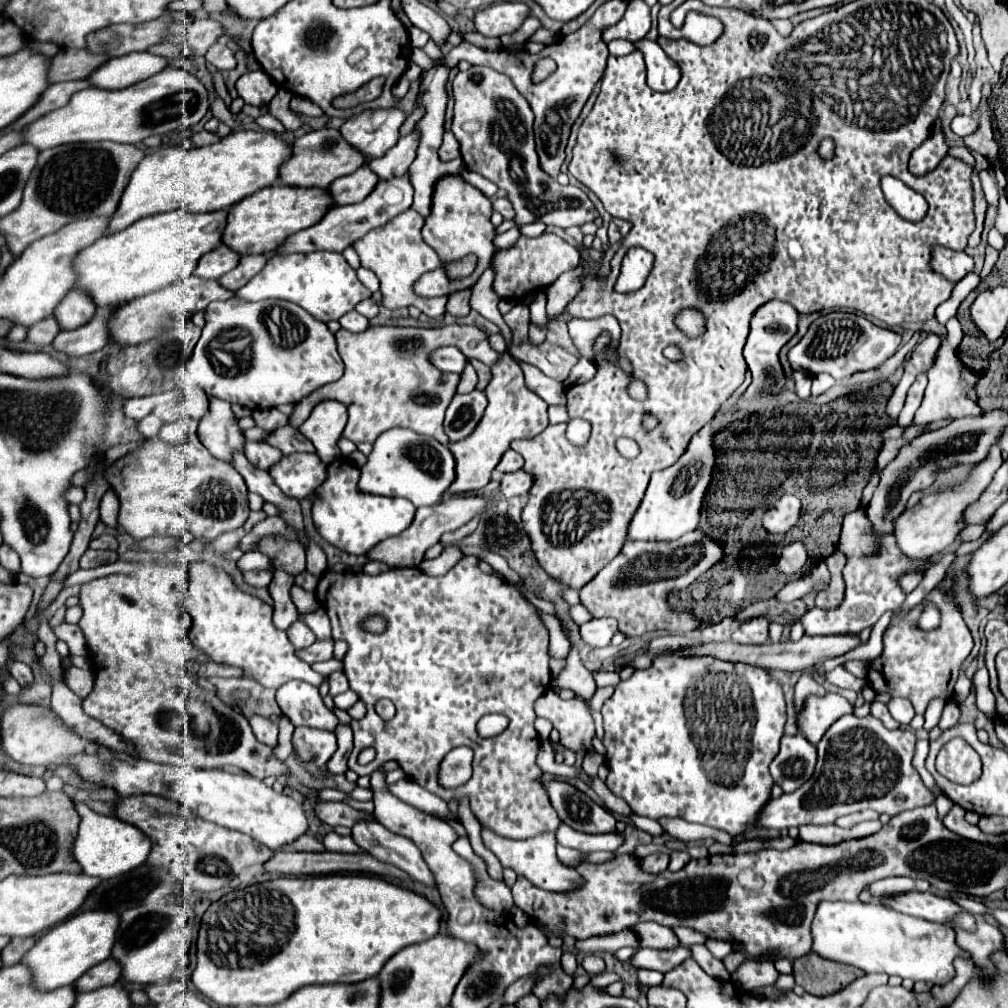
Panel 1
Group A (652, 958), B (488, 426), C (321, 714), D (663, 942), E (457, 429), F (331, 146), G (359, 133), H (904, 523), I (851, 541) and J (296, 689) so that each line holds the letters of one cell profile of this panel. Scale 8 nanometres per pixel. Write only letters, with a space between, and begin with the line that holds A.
A
B
C J
D
E
F
G
H
I

